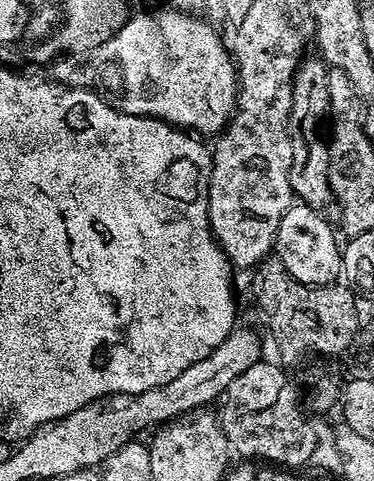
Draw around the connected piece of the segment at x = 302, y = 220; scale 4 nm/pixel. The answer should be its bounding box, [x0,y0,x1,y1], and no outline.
[274,203,343,285]

